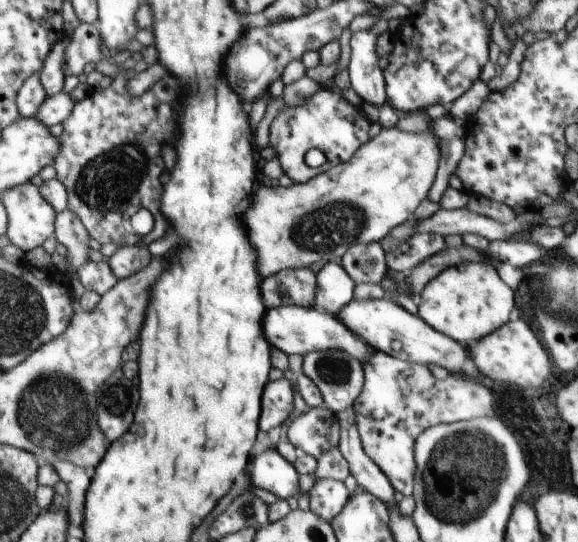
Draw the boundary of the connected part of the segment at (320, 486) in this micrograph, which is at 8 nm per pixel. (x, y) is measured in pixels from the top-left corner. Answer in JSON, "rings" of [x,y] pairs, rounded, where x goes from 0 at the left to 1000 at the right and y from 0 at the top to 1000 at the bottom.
{"rings":[[[545,884],[533,904],[533,939],[569,963],[595,937],[606,919],[597,891],[578,884]]]}

